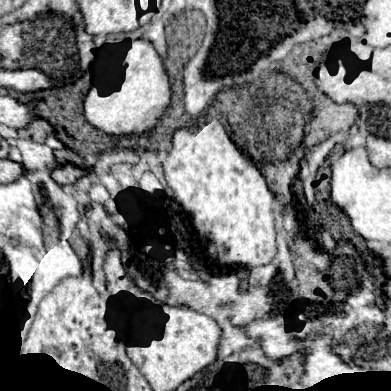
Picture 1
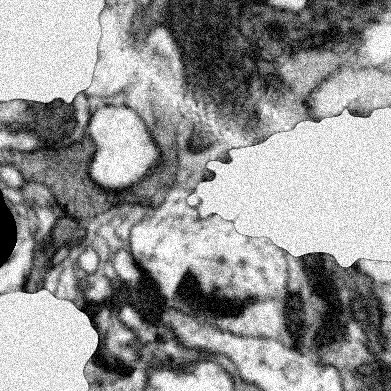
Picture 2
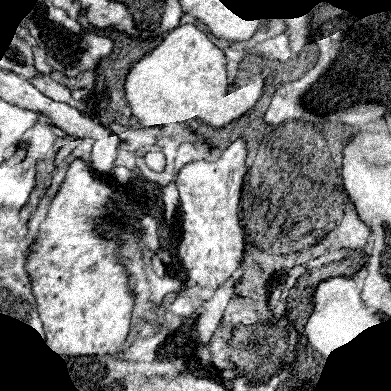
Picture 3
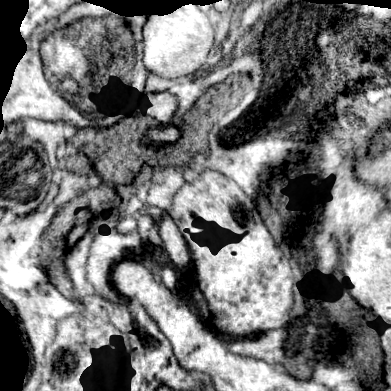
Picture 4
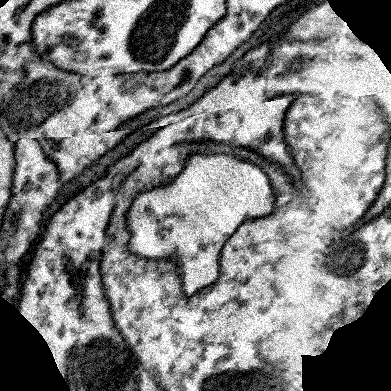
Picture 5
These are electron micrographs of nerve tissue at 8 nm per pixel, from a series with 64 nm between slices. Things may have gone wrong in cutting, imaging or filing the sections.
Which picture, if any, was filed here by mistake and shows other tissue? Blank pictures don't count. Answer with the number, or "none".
5

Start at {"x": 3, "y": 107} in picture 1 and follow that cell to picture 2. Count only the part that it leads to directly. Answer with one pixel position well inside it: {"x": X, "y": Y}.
{"x": 12, "y": 177}

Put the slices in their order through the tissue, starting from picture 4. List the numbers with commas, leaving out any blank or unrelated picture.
4, 2, 1, 3

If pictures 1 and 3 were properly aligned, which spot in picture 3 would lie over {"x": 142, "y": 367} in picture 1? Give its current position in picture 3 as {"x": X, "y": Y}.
{"x": 47, "y": 316}

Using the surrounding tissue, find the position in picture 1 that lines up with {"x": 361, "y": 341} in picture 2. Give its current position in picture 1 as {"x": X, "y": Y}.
{"x": 358, "y": 305}

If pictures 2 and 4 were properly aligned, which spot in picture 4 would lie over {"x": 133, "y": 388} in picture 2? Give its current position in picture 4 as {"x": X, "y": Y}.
{"x": 141, "y": 385}

